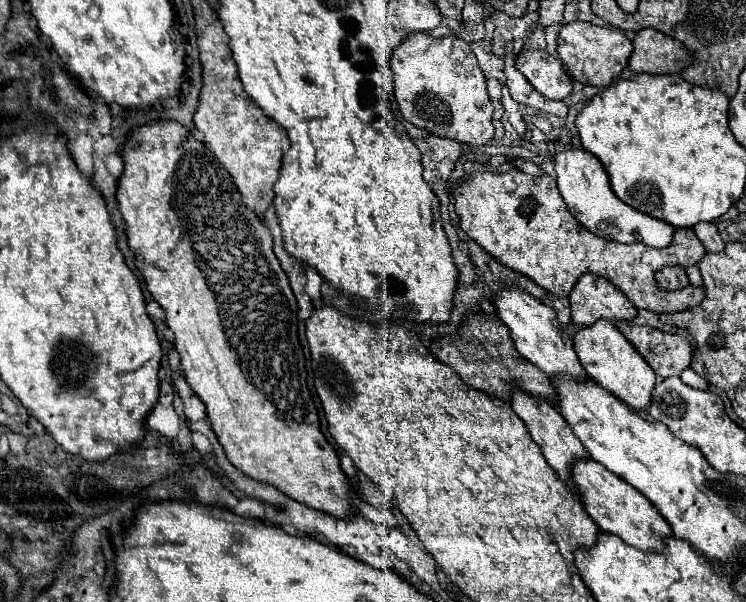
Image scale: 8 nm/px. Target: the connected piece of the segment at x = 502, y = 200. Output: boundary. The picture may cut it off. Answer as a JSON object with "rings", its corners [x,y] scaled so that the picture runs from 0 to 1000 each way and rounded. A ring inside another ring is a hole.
{"rings":[[[696,282],[677,289],[637,286],[615,312],[610,329],[610,352],[615,355],[615,375],[621,385],[631,392],[645,412],[650,412],[650,419],[664,425],[664,432],[672,432],[680,445],[704,455],[747,495],[763,492],[773,462],[784,452],[814,462],[830,482],[835,482],[854,512],[881,522],[924,515],[945,495],[945,482],[937,475],[894,485],[886,482],[875,462],[881,445],[894,439],[929,442],[948,422],[929,379],[905,382],[902,402],[894,412],[873,412],[857,402],[830,405],[803,395],[795,385],[779,379],[776,369],[765,359],[755,326],[749,326],[744,296],[736,289],[712,296]],[[704,329],[717,329],[717,342],[712,342],[714,332]]]}

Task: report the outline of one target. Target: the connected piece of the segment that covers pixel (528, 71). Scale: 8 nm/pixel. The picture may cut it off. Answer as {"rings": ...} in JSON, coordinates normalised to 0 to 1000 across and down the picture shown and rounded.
{"rings":[[[701,83],[690,110],[731,163],[755,166],[768,150],[768,133],[755,116],[752,103],[731,83]]]}

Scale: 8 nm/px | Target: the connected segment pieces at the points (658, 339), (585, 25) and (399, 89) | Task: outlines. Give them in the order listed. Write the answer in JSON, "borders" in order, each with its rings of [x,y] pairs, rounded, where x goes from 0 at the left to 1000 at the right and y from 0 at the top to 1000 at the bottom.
{"borders":[[[[824,535],[824,542],[857,581],[878,621],[889,628],[910,625],[926,605],[929,575],[918,558],[843,535]]],[[[763,37],[747,56],[747,93],[755,103],[757,116],[779,140],[790,143],[816,143],[838,116],[849,73],[827,47],[798,43],[792,37]]],[[[554,53],[527,83],[524,110],[529,166],[543,199],[583,226],[615,233],[629,243],[645,243],[661,229],[661,173],[629,70],[613,60],[578,63],[572,53]]]]}

